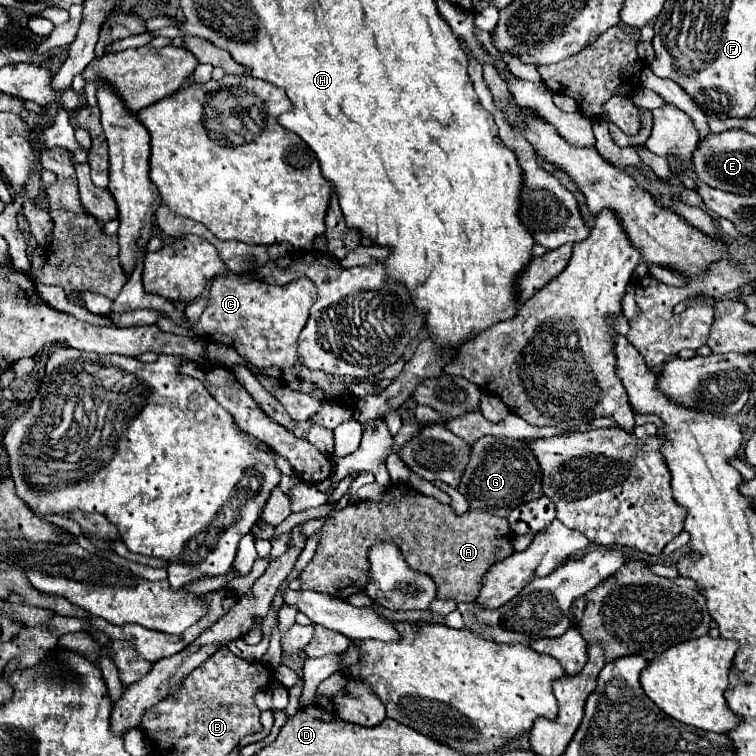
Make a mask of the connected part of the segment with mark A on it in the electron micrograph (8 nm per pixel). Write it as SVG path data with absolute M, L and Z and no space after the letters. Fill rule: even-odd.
M389 484L385 496L379 502L373 500L361 500L355 504L345 506L343 510L331 514L327 522L315 532L319 534L317 550L307 568L299 574L301 590L315 590L323 594L331 594L335 598L347 600L351 594L363 592L369 584L369 548L377 542L393 542L401 550L405 562L409 568L427 574L433 578L437 586L437 598L453 600L453 602L475 602L477 596L477 584L493 566L495 562L505 560L515 552L513 538L515 534L509 528L509 522L505 518L493 516L489 512L477 512L469 510L463 516L455 516L453 510L447 504L441 504L439 500L425 496L421 492L415 492L409 484Z

